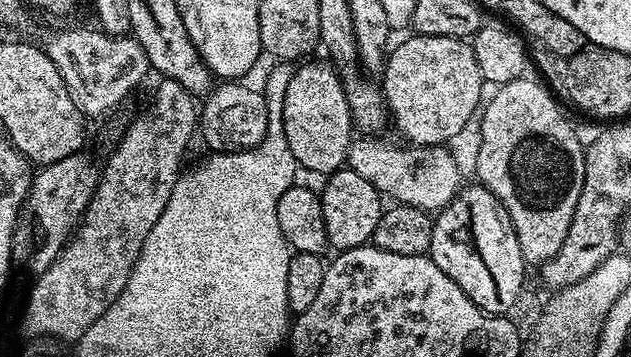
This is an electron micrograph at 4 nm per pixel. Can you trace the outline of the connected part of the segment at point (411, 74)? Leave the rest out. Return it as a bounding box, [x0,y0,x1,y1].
[380,35,484,146]

